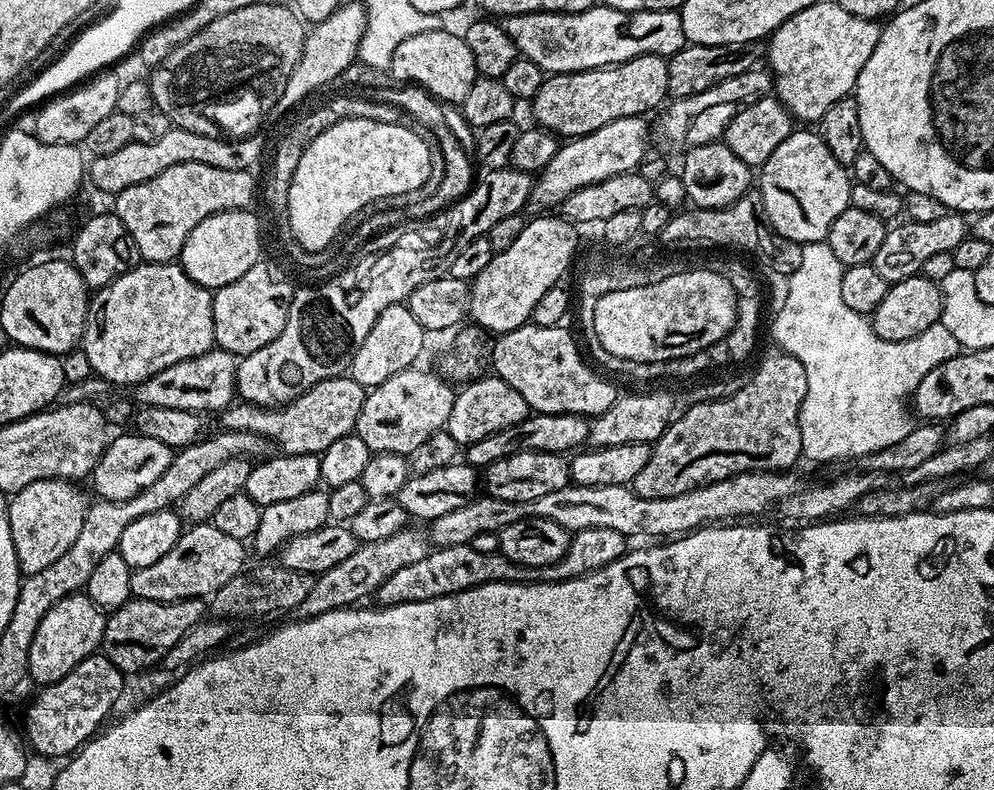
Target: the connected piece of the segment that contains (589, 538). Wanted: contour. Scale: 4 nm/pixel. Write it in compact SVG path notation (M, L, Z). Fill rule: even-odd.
M587 528L581 532L571 533L566 554L550 566L522 566L500 552L481 554L479 550L474 550L472 543L445 548L433 547L426 554L426 558L421 558L411 566L402 566L402 570L390 574L390 578L386 578L386 582L382 582L382 586L374 594L374 600L377 605L387 606L406 602L426 602L430 598L442 598L455 592L465 592L479 584L557 584L602 570L610 566L610 562L622 558L629 548L629 537L609 528Z

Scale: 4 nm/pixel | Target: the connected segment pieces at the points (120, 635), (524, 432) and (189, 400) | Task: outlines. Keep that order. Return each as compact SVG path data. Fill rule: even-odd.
M129 600L115 609L104 622L104 642L102 654L118 666L125 674L144 672L147 668L159 665L170 650L198 621L205 619L204 600L179 600L178 602L150 602L149 600Z
M537 412L529 414L525 420L510 426L506 430L498 430L494 434L486 434L486 438L467 445L463 449L462 456L473 468L483 470L489 464L498 462L498 458L506 458L510 454L518 454L519 452L558 452L568 454L573 450L583 449L588 444L589 425L590 420L587 416Z
M213 348L206 354L184 359L174 363L166 370L159 371L149 379L133 385L131 392L136 404L144 407L161 406L172 410L190 410L201 414L220 412L228 407L236 396L236 365L237 357Z

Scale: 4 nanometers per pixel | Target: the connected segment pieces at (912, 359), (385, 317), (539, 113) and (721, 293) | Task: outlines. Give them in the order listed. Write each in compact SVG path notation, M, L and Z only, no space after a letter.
M828 243L803 245L802 262L798 262L798 270L788 277L786 302L775 309L776 321L772 324L772 336L780 343L777 345L798 358L802 370L806 370L806 398L800 404L802 456L805 461L817 460L820 464L827 460L848 460L851 456L859 458L874 454L894 446L894 442L902 442L914 426L910 401L918 382L922 382L934 366L942 366L942 362L962 352L958 338L938 322L909 340L882 339L872 329L869 317L850 310L850 306L842 302L844 269L838 258L834 258L834 250L830 250Z
M407 303L386 306L386 310L382 310L382 314L374 318L370 334L366 334L362 346L358 346L354 354L350 369L352 380L366 390L377 388L382 382L386 382L386 378L394 378L394 374L413 367L419 361L416 359L424 348L424 339L426 339L424 328L418 322L418 318L410 314Z
M647 55L605 68L549 75L531 100L530 108L537 120L533 121L541 129L560 138L575 138L590 134L598 130L598 126L606 126L606 122L618 118L644 116L647 108L659 109L667 96L668 61L662 56Z
M711 267L692 268L689 272L678 270L672 276L664 278L662 281L654 282L650 285L636 285L632 288L624 288L622 290L614 290L607 293L604 297L598 298L595 305L590 308L592 314L592 332L596 335L595 343L617 356L618 358L626 358L634 362L666 362L667 359L678 359L683 356L694 354L696 351L704 351L712 343L723 341L728 332L735 324L736 318L736 290L730 286L730 282L726 282L726 278L722 278L722 274L713 272Z

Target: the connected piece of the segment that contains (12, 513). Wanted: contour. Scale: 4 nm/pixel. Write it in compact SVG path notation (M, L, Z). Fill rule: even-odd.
M39 480L30 482L30 486L18 490L9 499L10 536L14 538L14 554L18 554L18 566L24 576L46 570L78 538L90 503L89 493L80 487L70 480Z

